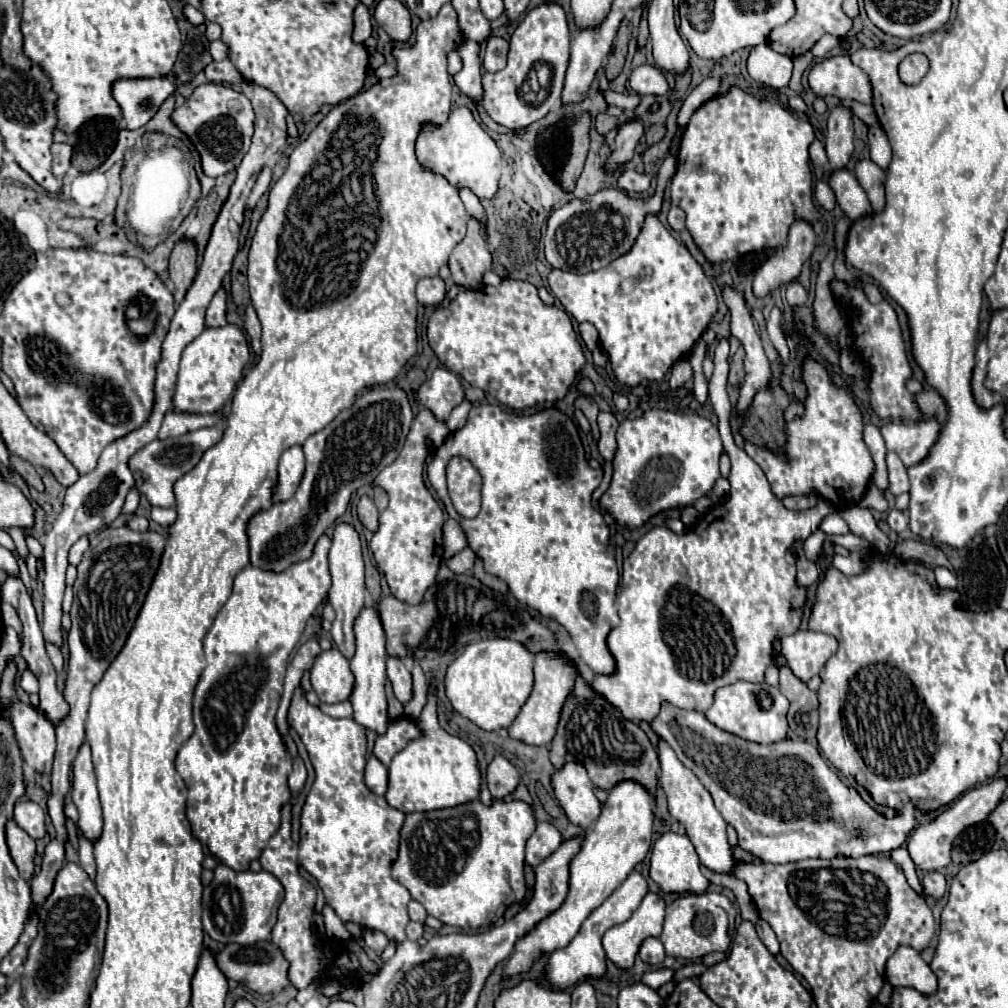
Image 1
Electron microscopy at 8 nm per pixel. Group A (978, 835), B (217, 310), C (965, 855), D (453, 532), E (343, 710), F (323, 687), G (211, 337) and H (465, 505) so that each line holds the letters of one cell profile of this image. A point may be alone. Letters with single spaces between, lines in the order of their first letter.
A C
B
D
E
F
G
H

